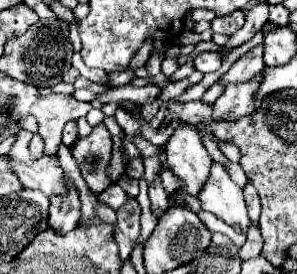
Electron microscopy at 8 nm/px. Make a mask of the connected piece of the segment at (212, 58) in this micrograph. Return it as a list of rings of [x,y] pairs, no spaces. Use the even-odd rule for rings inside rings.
[[[205,51],[205,53],[199,53],[195,59],[195,69],[201,73],[211,73],[211,71],[217,71],[219,67],[221,67],[221,53]]]

